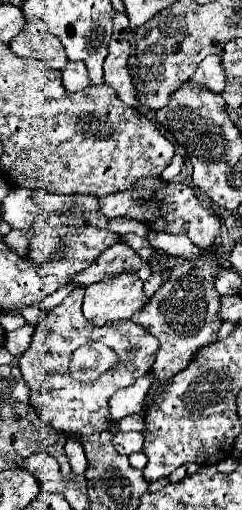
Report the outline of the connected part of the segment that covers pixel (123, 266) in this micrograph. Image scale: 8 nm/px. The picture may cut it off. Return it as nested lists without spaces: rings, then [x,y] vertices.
[[[124,242],[114,244],[112,248],[104,250],[94,264],[90,264],[86,270],[76,274],[72,282],[76,286],[90,286],[96,282],[102,282],[106,276],[118,276],[122,272],[138,272],[142,266],[140,256]]]

